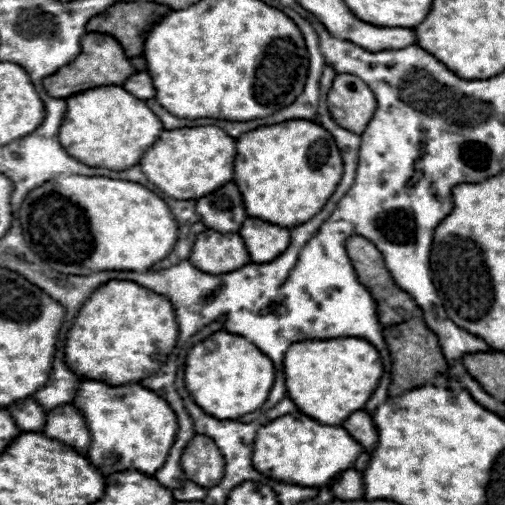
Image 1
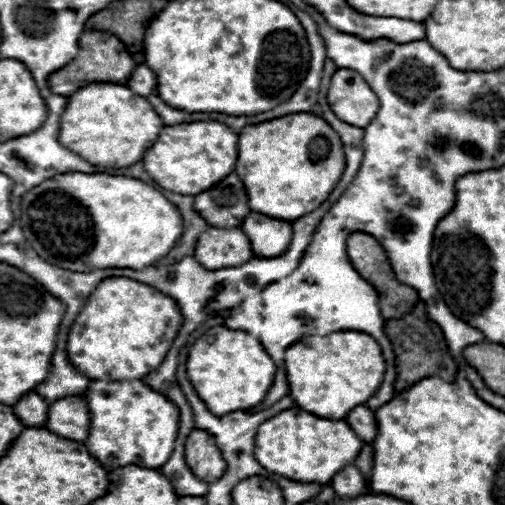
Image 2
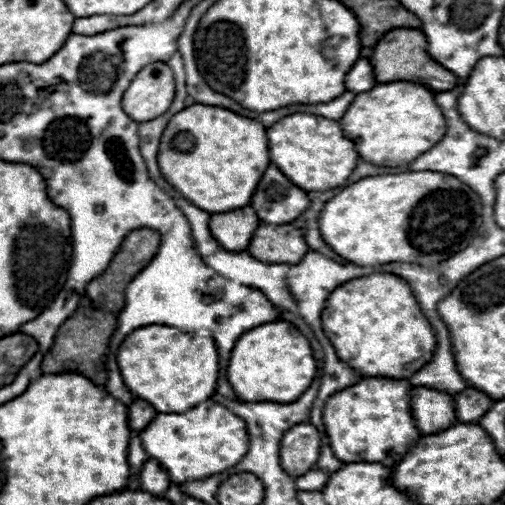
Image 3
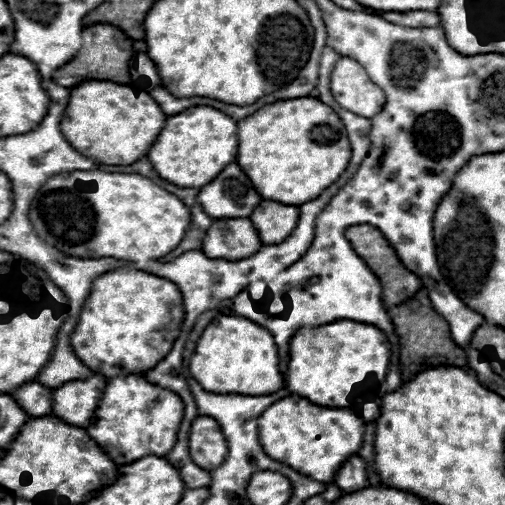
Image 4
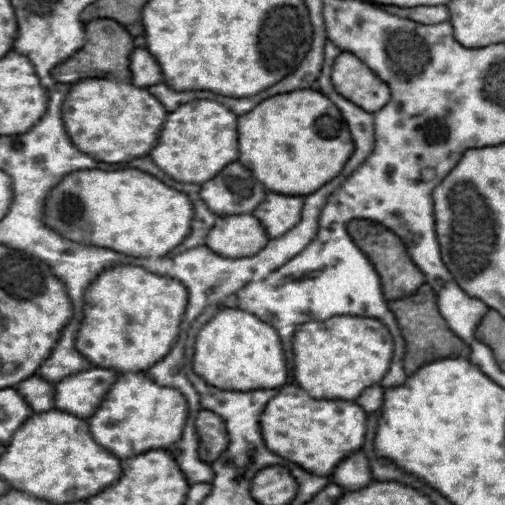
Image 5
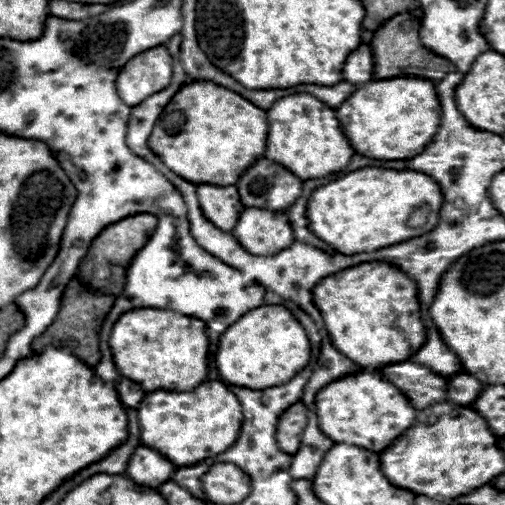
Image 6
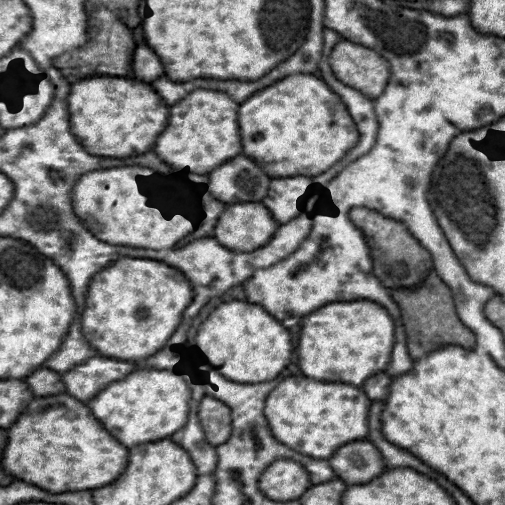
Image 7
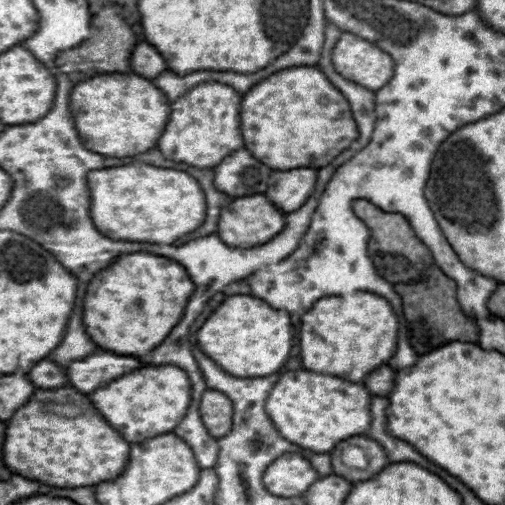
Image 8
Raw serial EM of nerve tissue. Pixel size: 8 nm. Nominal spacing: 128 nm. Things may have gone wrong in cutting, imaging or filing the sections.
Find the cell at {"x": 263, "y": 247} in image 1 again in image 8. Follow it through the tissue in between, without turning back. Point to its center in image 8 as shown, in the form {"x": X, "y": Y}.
{"x": 289, "y": 190}

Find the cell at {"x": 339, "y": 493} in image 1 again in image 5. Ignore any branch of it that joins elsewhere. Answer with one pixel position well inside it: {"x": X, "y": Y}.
{"x": 354, "y": 474}

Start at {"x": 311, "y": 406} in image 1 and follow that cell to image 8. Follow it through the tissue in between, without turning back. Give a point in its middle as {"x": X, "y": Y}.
{"x": 348, "y": 336}

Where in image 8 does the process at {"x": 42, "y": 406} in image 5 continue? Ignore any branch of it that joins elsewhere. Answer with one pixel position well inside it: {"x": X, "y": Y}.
{"x": 47, "y": 375}

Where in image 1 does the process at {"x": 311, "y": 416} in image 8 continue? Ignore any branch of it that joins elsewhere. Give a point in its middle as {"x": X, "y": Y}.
{"x": 293, "y": 449}

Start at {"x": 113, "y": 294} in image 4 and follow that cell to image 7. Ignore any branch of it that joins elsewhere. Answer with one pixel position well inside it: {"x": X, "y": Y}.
{"x": 131, "y": 309}

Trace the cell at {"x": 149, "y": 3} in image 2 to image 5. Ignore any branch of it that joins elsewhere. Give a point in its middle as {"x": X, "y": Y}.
{"x": 124, "y": 5}

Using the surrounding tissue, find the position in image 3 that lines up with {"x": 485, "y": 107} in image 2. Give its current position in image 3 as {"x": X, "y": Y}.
{"x": 19, "y": 107}

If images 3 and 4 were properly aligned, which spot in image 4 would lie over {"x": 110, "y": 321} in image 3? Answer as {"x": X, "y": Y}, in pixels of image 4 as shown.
{"x": 394, "y": 321}

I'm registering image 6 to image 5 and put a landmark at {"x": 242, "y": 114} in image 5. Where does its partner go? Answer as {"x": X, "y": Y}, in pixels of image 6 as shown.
{"x": 262, "y": 114}

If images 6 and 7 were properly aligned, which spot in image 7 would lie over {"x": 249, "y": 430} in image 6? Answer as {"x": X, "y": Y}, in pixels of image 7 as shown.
{"x": 255, "y": 430}

